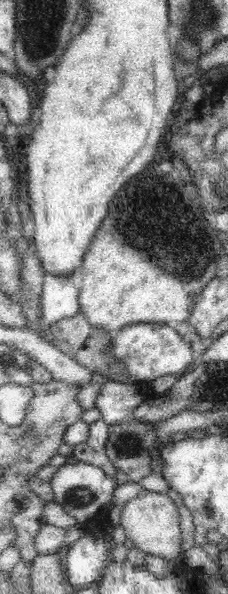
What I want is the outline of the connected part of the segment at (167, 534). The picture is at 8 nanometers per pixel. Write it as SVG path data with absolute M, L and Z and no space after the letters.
M143 490L129 499L121 511L121 524L127 538L134 546L146 554L158 555L170 563L179 562L181 551L181 529L179 528L179 512L177 505L165 492Z

